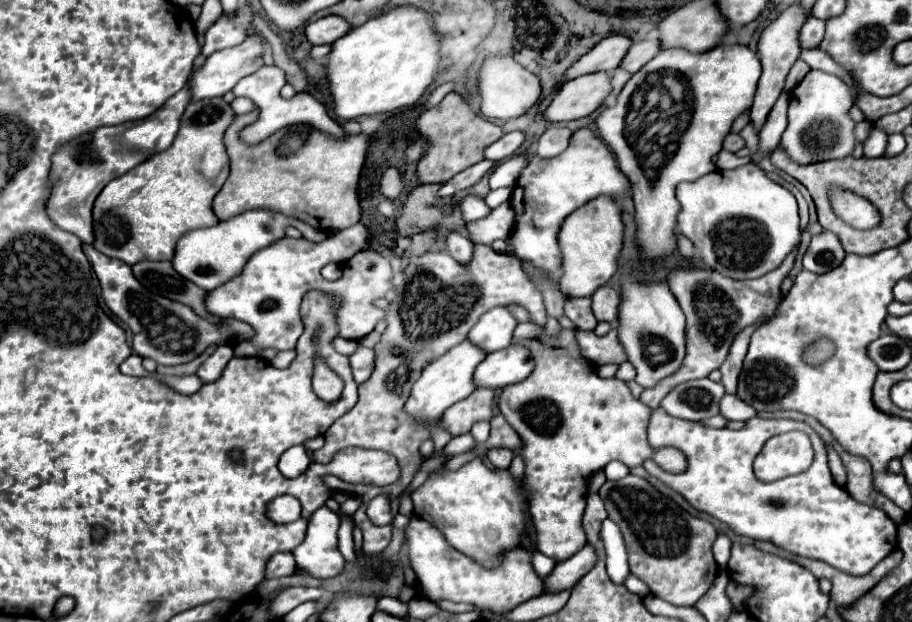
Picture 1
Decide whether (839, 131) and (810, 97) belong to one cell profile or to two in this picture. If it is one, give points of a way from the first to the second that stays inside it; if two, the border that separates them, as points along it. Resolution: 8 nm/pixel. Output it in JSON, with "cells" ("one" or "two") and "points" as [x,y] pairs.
{"cells":"one","points":[[831,109]]}

